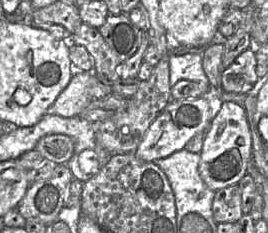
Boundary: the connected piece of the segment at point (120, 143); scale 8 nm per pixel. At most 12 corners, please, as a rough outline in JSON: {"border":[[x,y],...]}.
{"border":[[168,57],[128,98],[94,122],[110,154],[134,153],[172,100]]}

